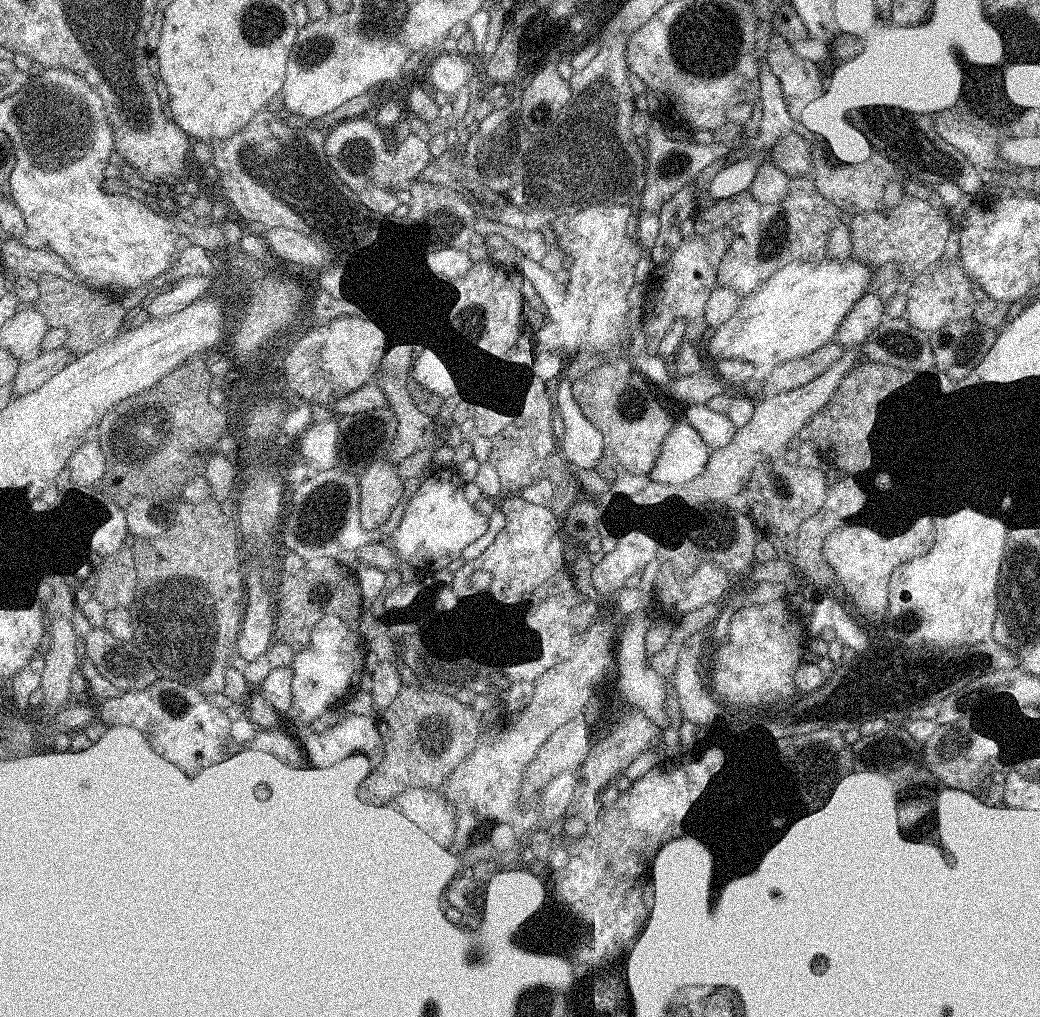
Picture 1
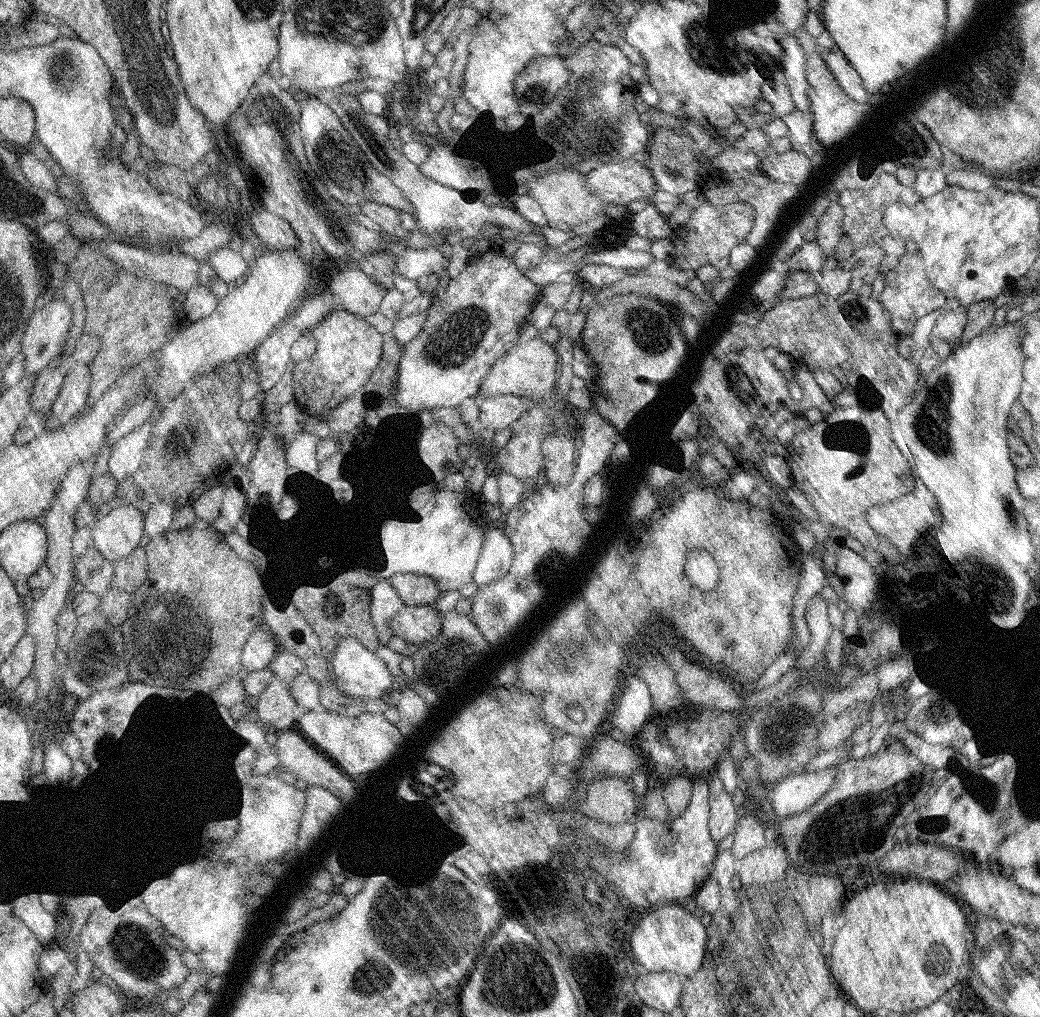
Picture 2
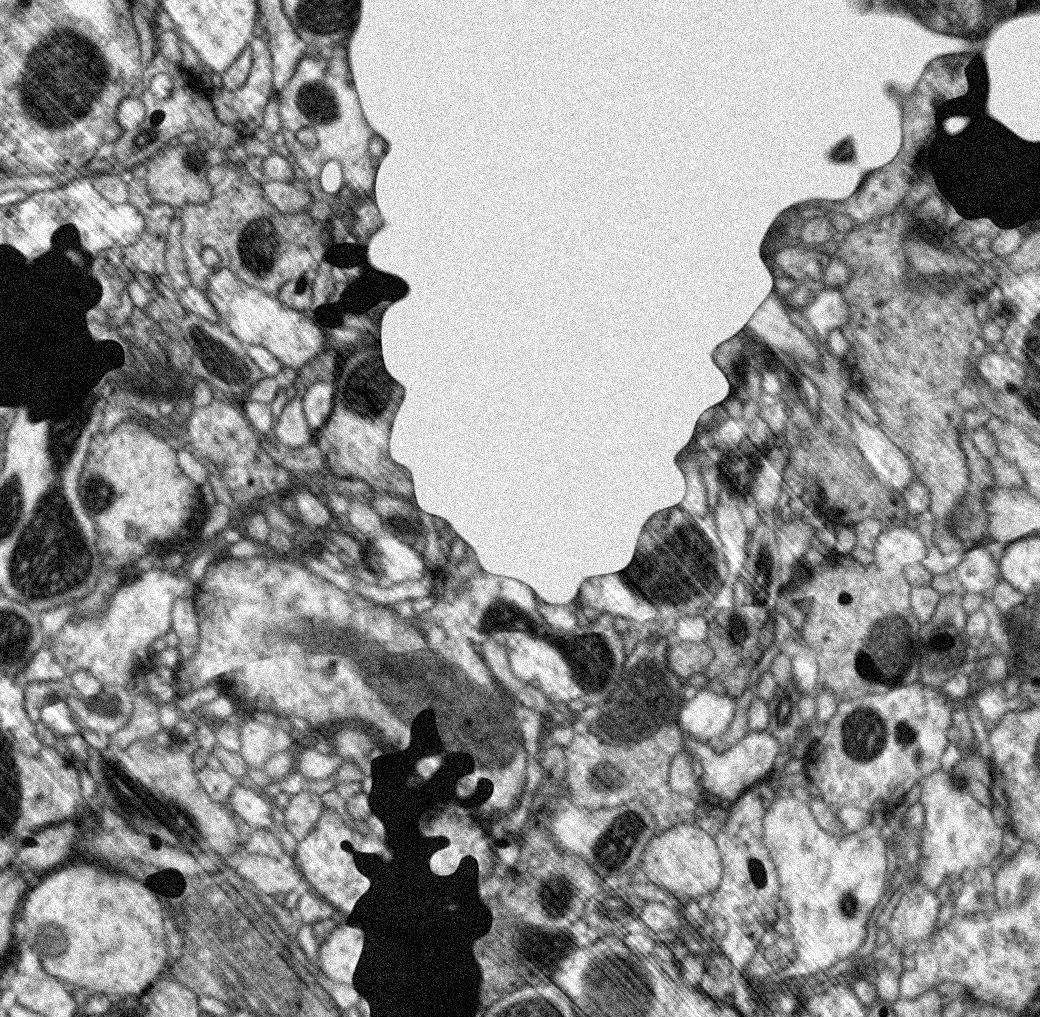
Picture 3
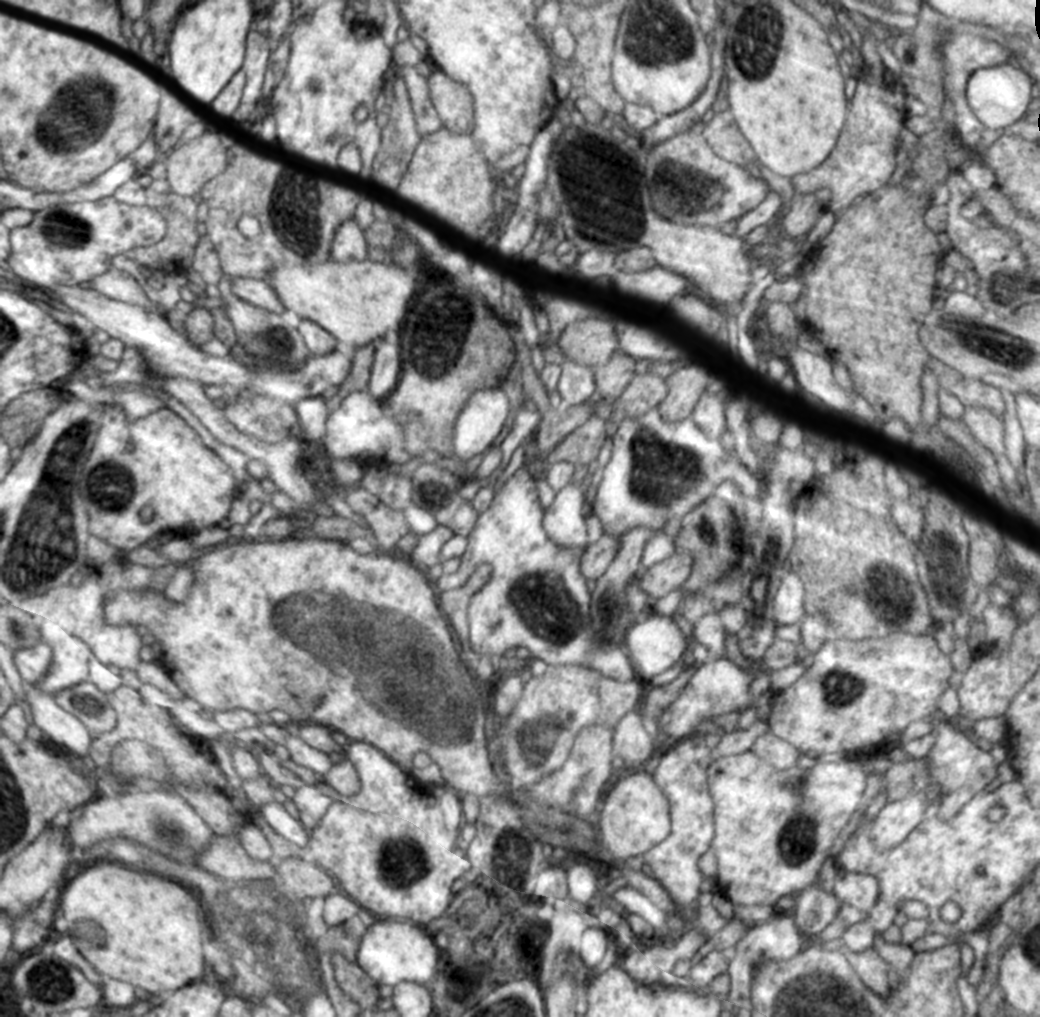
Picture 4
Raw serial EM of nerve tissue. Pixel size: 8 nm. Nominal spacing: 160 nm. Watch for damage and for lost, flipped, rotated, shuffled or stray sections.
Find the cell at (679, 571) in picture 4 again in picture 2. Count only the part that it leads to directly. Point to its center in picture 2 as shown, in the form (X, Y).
(415, 624)

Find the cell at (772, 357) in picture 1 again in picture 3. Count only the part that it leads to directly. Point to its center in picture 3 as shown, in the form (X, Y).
(255, 317)

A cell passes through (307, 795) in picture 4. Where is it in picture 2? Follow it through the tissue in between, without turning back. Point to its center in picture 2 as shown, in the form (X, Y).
(721, 820)

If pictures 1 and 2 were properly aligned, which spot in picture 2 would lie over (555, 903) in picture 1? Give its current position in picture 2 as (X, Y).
(547, 869)

